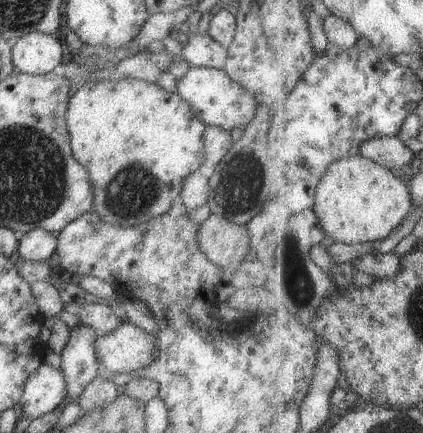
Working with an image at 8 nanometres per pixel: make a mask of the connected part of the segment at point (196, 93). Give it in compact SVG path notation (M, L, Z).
M189 66L187 72L177 80L175 92L189 103L204 125L217 125L230 131L244 127L256 113L254 96L233 82L221 69Z

